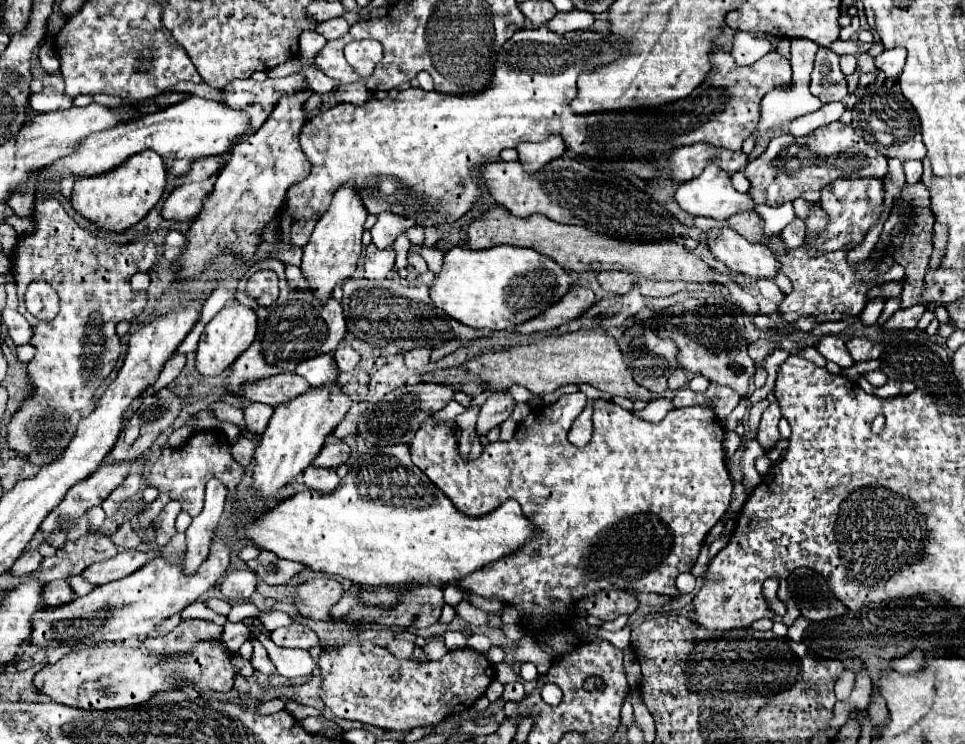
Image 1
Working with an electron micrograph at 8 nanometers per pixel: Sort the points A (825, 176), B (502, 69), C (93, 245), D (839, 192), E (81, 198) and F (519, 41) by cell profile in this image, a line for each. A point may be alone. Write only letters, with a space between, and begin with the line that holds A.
A
B F
C
D
E

